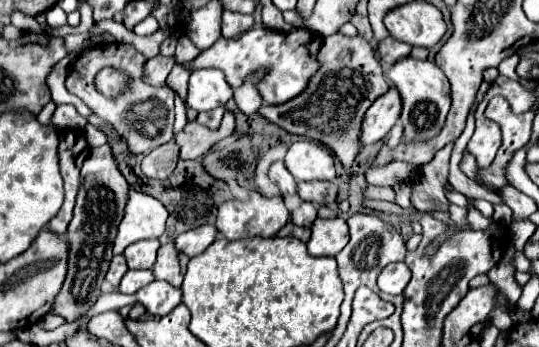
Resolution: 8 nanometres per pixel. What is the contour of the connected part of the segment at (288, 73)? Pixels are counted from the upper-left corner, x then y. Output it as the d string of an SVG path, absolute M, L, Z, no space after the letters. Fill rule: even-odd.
M251 28L249 32L241 34L239 38L231 38L231 40L219 38L209 50L203 50L201 56L195 58L195 62L185 64L185 68L189 68L189 70L217 68L225 74L231 88L241 86L247 80L247 76L251 76L257 70L263 70L265 76L261 80L257 80L255 88L259 90L265 104L279 106L279 104L285 104L285 102L293 100L295 96L299 96L307 88L311 76L321 68L321 62L317 60L321 44L323 44L323 38L307 28L295 28L291 32L275 32L269 28Z

